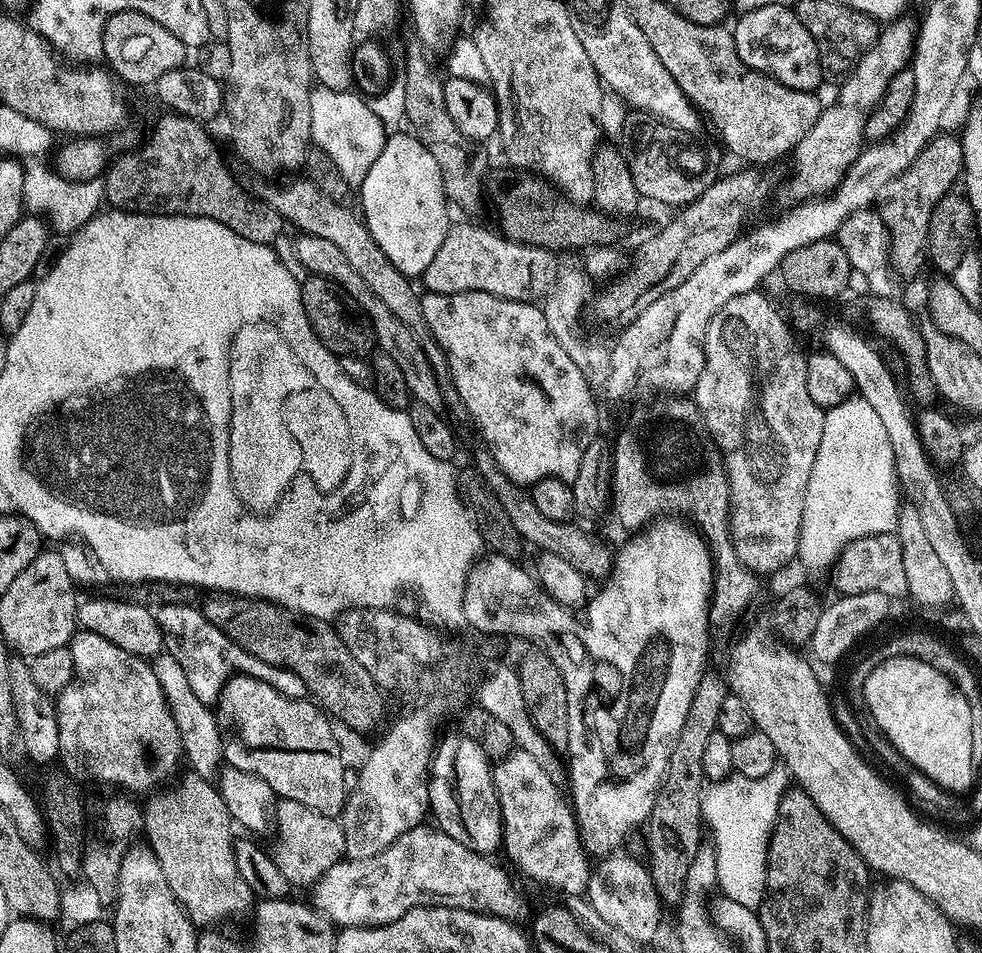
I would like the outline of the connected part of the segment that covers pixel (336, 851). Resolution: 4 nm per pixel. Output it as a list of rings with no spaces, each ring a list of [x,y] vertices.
[[[280,800],[274,813],[274,833],[276,832],[276,849],[271,849],[272,859],[278,870],[286,874],[293,889],[311,889],[328,870],[339,860],[345,859],[344,831],[339,819],[327,816],[318,810],[302,806],[302,802]]]

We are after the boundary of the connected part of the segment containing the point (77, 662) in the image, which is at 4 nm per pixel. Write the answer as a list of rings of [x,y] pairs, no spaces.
[[[83,630],[77,631],[72,637],[70,649],[73,654],[73,677],[70,678],[69,684],[65,689],[55,697],[56,713],[58,714],[58,746],[60,754],[59,763],[64,763],[63,771],[71,776],[77,782],[92,784],[117,784],[117,789],[128,790],[124,788],[152,788],[148,790],[156,790],[163,780],[168,780],[176,772],[176,767],[182,764],[184,755],[184,746],[182,738],[178,734],[178,722],[174,722],[174,714],[170,710],[170,706],[166,702],[166,694],[162,694],[162,686],[158,686],[158,678],[156,677],[156,669],[145,657],[135,656],[126,650],[122,650],[122,646],[114,646],[114,642],[106,642],[106,638],[102,638],[102,634],[94,634]]]

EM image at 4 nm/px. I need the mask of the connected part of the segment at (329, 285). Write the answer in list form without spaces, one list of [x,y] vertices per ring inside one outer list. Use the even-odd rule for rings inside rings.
[[[309,275],[307,279],[300,285],[302,306],[306,310],[306,318],[310,318],[310,326],[314,326],[314,334],[318,334],[326,350],[339,357],[371,357],[372,348],[374,352],[377,347],[376,335],[370,318],[361,310],[355,298],[341,284],[335,284],[324,276]]]

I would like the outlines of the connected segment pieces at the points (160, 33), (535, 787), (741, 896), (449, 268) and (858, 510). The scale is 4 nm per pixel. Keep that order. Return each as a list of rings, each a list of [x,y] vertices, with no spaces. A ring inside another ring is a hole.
[[[119,12],[111,16],[102,30],[102,50],[107,67],[125,85],[155,85],[156,80],[166,74],[166,70],[181,67],[186,55],[181,40],[174,38],[174,34],[170,34],[170,30],[166,30],[166,26],[162,26],[159,20],[141,12]]]
[[[513,747],[508,755],[501,757],[495,761],[492,769],[493,786],[497,792],[498,806],[501,812],[501,830],[503,832],[503,851],[508,851],[508,856],[514,863],[520,867],[520,872],[524,876],[529,876],[536,884],[545,884],[548,888],[553,888],[556,892],[565,892],[568,898],[576,898],[581,894],[588,891],[588,879],[592,877],[593,865],[590,863],[590,857],[587,852],[584,851],[584,847],[580,844],[580,834],[576,830],[576,820],[572,810],[571,803],[559,792],[557,781],[550,778],[550,774],[546,774],[546,770],[542,770],[542,766],[538,766],[538,762],[532,755],[526,754],[526,750]]]
[[[777,766],[766,778],[751,780],[730,775],[707,785],[700,802],[703,823],[712,831],[711,847],[716,850],[716,882],[723,895],[741,906],[756,910],[764,900],[764,883],[768,873],[768,840],[776,824],[780,799],[789,787],[790,777]],[[744,811],[744,812],[740,812]]]
[[[456,224],[448,229],[442,246],[422,277],[429,292],[458,294],[459,292],[485,292],[507,300],[540,302],[556,283],[557,258],[551,251],[536,245],[510,241],[499,231],[491,232],[480,224]]]
[[[849,398],[843,400],[838,406],[827,409],[824,414],[824,425],[822,426],[822,442],[818,446],[818,458],[814,458],[814,470],[810,470],[810,482],[806,486],[806,498],[802,506],[802,526],[800,527],[800,551],[798,553],[799,563],[804,563],[812,572],[820,572],[831,569],[835,559],[840,555],[850,542],[858,538],[866,538],[883,532],[895,532],[896,523],[899,520],[899,512],[902,507],[902,491],[900,481],[896,479],[896,463],[894,462],[894,450],[890,450],[890,438],[886,435],[886,426],[878,418],[878,413],[870,407],[870,402],[862,398]]]

